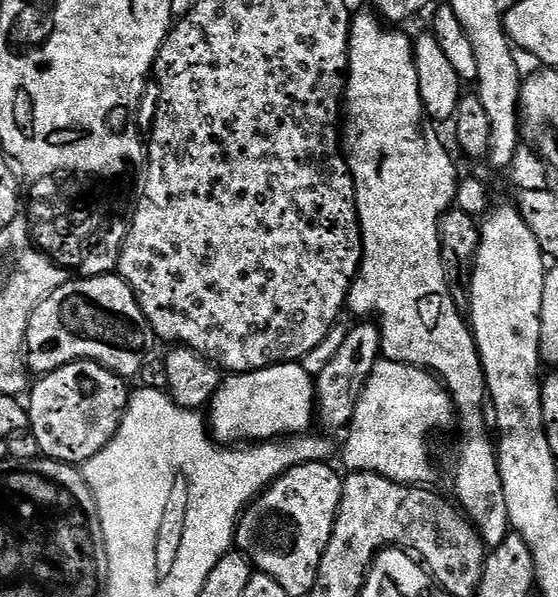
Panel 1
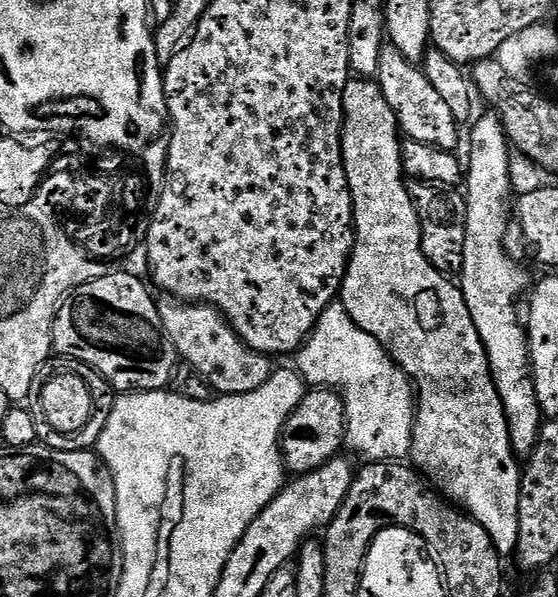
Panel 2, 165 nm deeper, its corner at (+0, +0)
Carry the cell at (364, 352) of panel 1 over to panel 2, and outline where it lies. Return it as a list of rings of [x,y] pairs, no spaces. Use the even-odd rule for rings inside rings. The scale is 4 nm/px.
[[[316,388],[305,395],[304,400],[293,410],[292,417],[284,424],[284,435],[280,441],[280,450],[287,471],[292,474],[303,474],[318,470],[324,464],[337,459],[339,448],[345,447],[344,442],[344,397],[341,393],[327,388]]]

